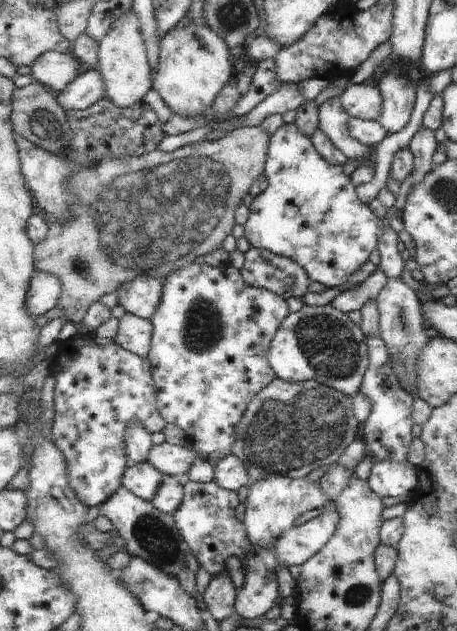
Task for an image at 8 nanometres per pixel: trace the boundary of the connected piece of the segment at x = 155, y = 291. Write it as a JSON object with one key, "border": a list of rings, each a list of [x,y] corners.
{"border":[[[140,275],[120,285],[115,293],[125,311],[151,320],[160,304],[163,288],[161,279]]]}

